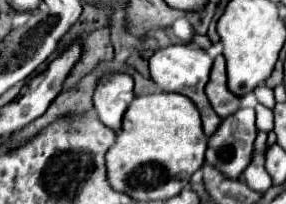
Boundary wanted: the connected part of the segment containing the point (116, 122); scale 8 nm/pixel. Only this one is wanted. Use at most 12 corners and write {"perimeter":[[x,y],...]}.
{"perimeter":[[113,74],[93,96],[99,120],[119,130],[133,78]]}

